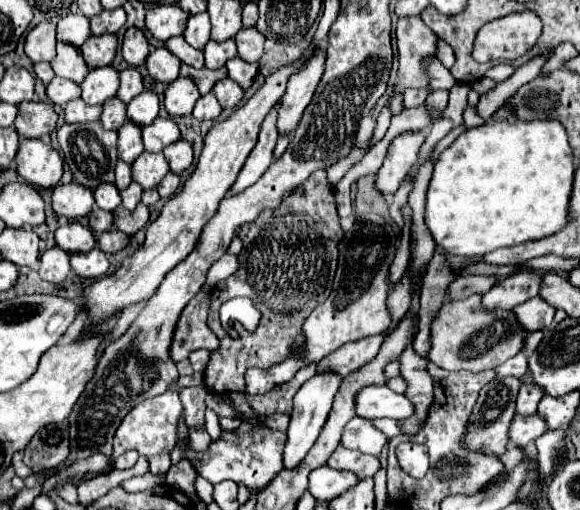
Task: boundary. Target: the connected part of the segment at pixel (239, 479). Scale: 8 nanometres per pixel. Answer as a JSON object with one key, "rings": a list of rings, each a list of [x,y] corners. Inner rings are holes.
{"rings":[[[242,423],[236,429],[236,435],[222,435],[220,441],[212,443],[208,451],[194,453],[190,447],[186,449],[186,459],[194,463],[194,467],[200,471],[202,477],[206,477],[210,483],[220,483],[224,479],[232,479],[236,483],[246,485],[250,491],[262,491],[280,471],[280,455],[284,449],[286,433],[270,427],[256,427],[250,423]]]}

